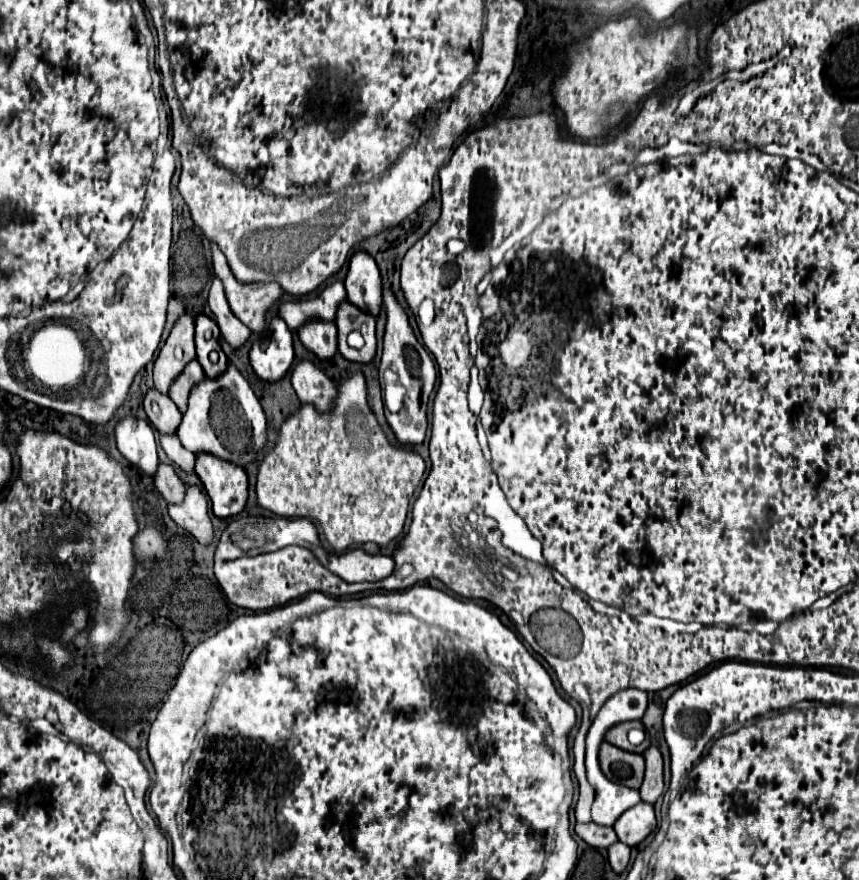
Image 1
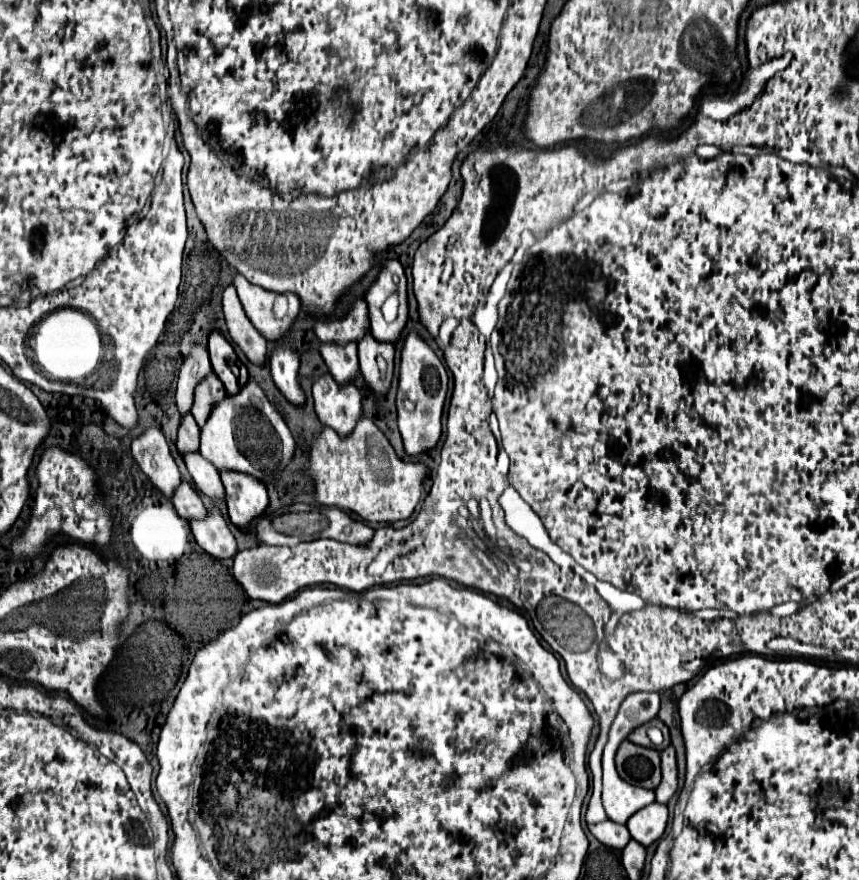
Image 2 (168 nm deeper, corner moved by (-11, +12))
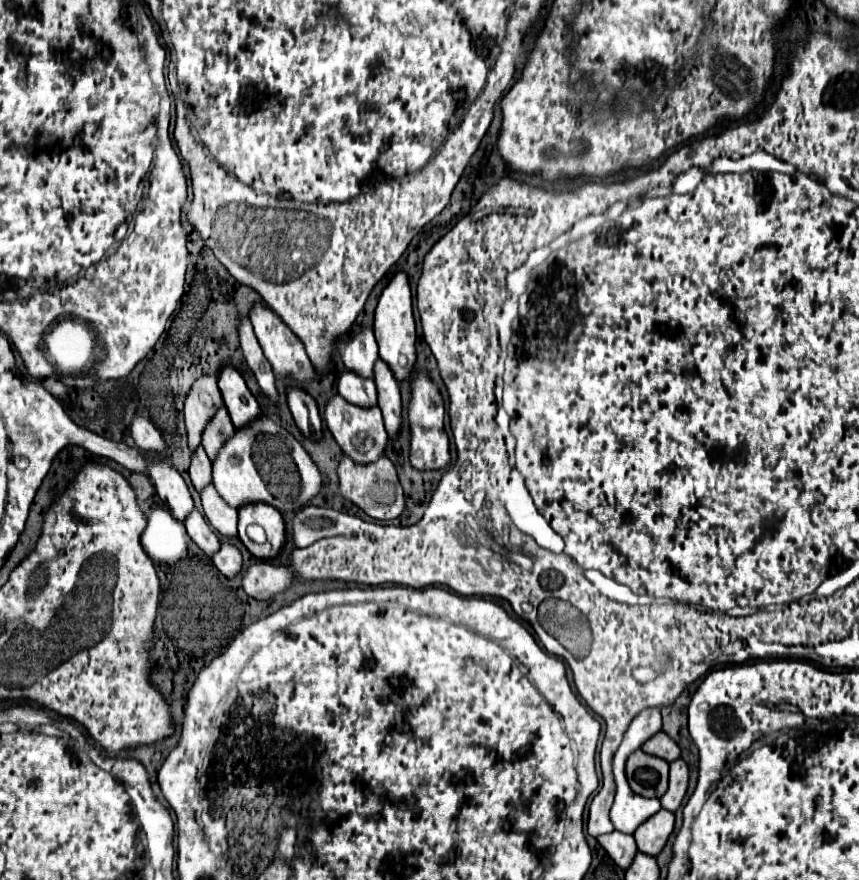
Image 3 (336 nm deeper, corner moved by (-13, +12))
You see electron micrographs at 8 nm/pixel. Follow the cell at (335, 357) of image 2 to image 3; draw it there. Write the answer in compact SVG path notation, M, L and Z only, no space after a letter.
M348 370L338 374L338 392L344 400L360 408L372 408L378 404L378 392L374 380L360 378Z

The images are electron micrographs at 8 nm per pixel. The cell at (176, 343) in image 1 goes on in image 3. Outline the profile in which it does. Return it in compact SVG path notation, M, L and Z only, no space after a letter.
M206 374L198 378L184 402L184 420L188 430L188 446L194 452L200 446L200 432L204 432L204 424L212 418L212 412L220 408L222 396L216 384L216 378Z

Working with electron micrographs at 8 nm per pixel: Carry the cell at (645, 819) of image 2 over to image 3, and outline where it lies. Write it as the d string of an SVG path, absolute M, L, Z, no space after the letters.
M662 808L634 832L638 850L648 856L658 856L664 844L668 842L672 830L674 830L674 814Z

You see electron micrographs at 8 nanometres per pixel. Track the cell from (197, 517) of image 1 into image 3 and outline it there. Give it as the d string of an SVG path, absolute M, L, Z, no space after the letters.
M222 542L222 548L220 548L220 552L216 552L212 556L212 562L230 580L240 576L240 572L242 572L242 554L238 552L236 546L232 546L228 542Z

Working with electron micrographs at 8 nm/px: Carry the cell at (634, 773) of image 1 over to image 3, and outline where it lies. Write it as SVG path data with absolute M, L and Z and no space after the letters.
M634 752L626 762L630 788L644 798L662 798L668 790L668 762L646 752Z

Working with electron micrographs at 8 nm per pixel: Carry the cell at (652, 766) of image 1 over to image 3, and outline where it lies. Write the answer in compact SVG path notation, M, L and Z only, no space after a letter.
M676 760L670 764L670 788L660 798L662 808L676 812L686 796L686 790L688 790L688 766L684 760Z

